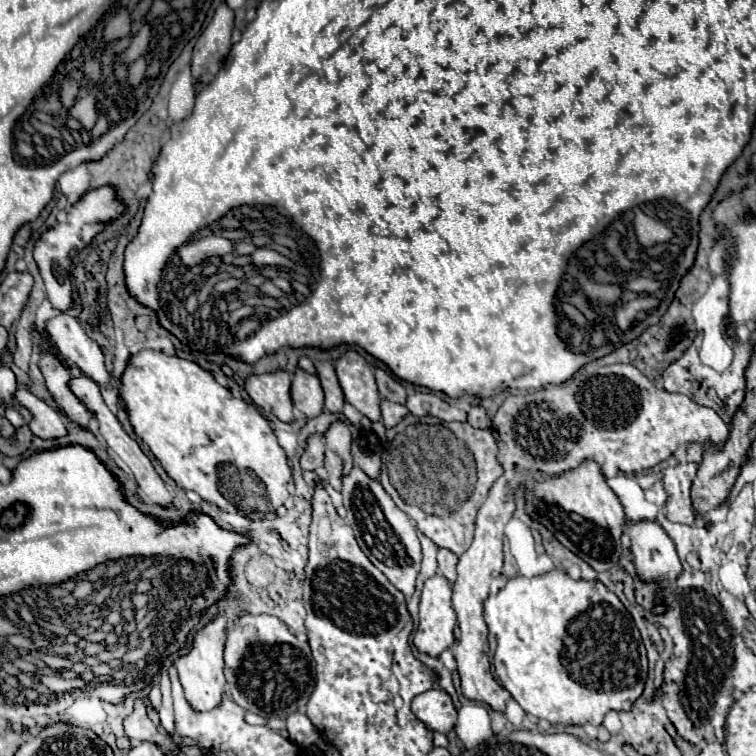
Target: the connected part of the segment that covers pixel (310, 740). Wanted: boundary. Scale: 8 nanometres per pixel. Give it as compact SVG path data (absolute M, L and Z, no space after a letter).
M300 712L288 716L286 728L288 728L290 740L296 742L296 744L300 744L302 748L308 748L308 746L316 744L318 738L320 738L320 734L312 726L312 722L306 718L306 714L300 714Z

